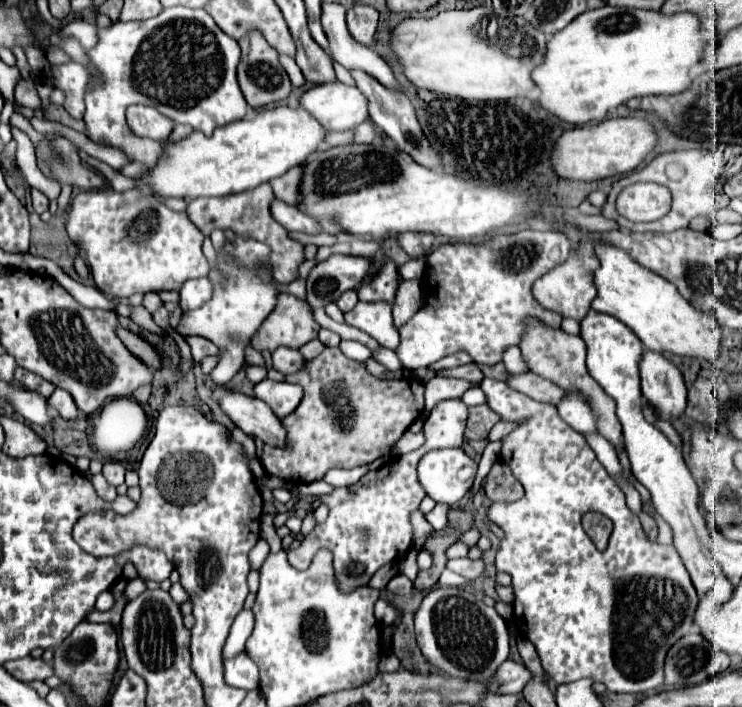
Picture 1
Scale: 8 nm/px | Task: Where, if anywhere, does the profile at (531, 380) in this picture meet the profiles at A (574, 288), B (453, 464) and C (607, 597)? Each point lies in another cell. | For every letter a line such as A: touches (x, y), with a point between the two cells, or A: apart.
A: apart
B: apart
C: touches (528, 395)

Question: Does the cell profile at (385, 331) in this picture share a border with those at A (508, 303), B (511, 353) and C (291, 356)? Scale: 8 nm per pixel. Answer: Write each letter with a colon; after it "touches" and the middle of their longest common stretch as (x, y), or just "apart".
A: touches (398, 339)
B: apart
C: apart

